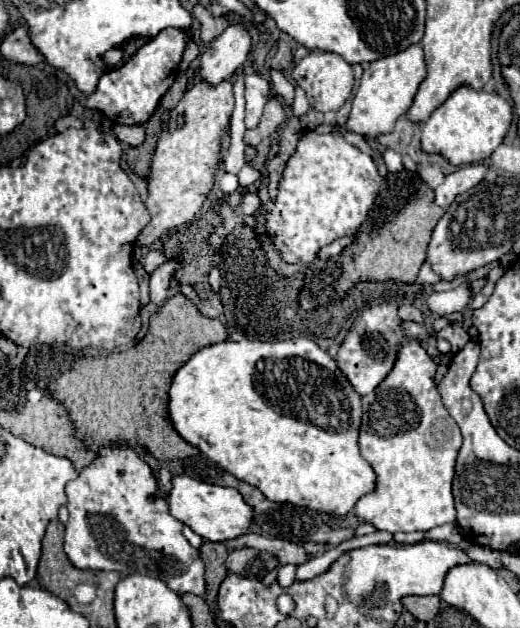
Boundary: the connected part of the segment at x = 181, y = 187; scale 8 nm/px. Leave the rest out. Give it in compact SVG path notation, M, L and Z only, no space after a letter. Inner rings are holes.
M199 81L193 87L187 89L183 99L175 109L169 111L165 127L167 131L161 133L161 139L155 149L153 165L151 165L151 177L147 181L149 187L149 199L147 199L147 209L151 215L149 225L139 233L137 243L147 247L153 241L157 241L167 229L173 229L177 225L189 223L195 219L195 215L201 211L205 199L209 197L209 191L213 189L215 175L219 171L219 155L221 155L221 141L223 135L229 129L231 123L231 113L235 107L235 97L233 97L233 83L231 81L221 81L219 85L209 85L207 81Z

